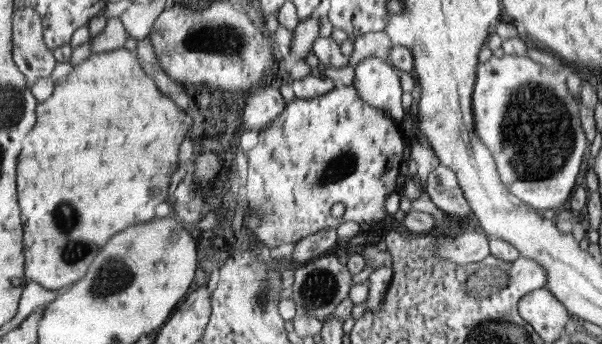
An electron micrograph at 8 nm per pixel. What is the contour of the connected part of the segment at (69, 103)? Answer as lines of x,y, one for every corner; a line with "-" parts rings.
126,48
92,52
84,62
75,65
74,69
62,82
55,84
53,94
48,99
39,102
36,112
38,112
38,121
35,122
35,127
23,138
16,168
17,198
24,231
24,281
35,281
44,289
48,289
48,291
62,291
78,282
87,274
93,259
107,245
112,235
116,235
118,231
124,231
126,227
130,227
130,225
134,225
138,221
150,221
154,217
156,207
160,203
164,203
166,197
168,197
170,179
172,179
172,173
178,169
180,143
184,141
184,137
188,133
188,125
180,121
180,115
184,113
180,106
173,99
168,99
164,93
160,93
160,89
156,87
154,79
150,79
144,73
144,67
136,59
136,55

